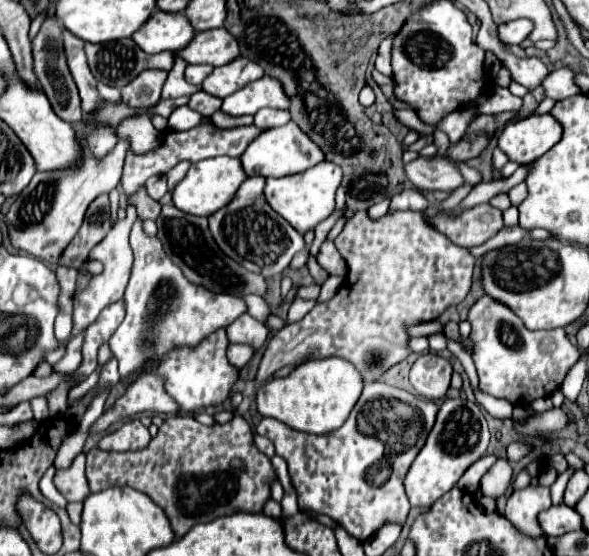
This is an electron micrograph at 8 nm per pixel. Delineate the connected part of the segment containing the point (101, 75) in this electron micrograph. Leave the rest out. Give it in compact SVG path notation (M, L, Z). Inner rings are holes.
M125 39L125 41L109 41L105 45L89 45L85 43L85 55L87 55L87 63L91 73L97 77L97 81L111 85L111 87L125 87L129 81L133 81L141 71L145 69L163 69L163 71L171 71L175 57L173 53L165 51L165 53L157 53L157 55L147 55L145 51L141 51L133 39Z

